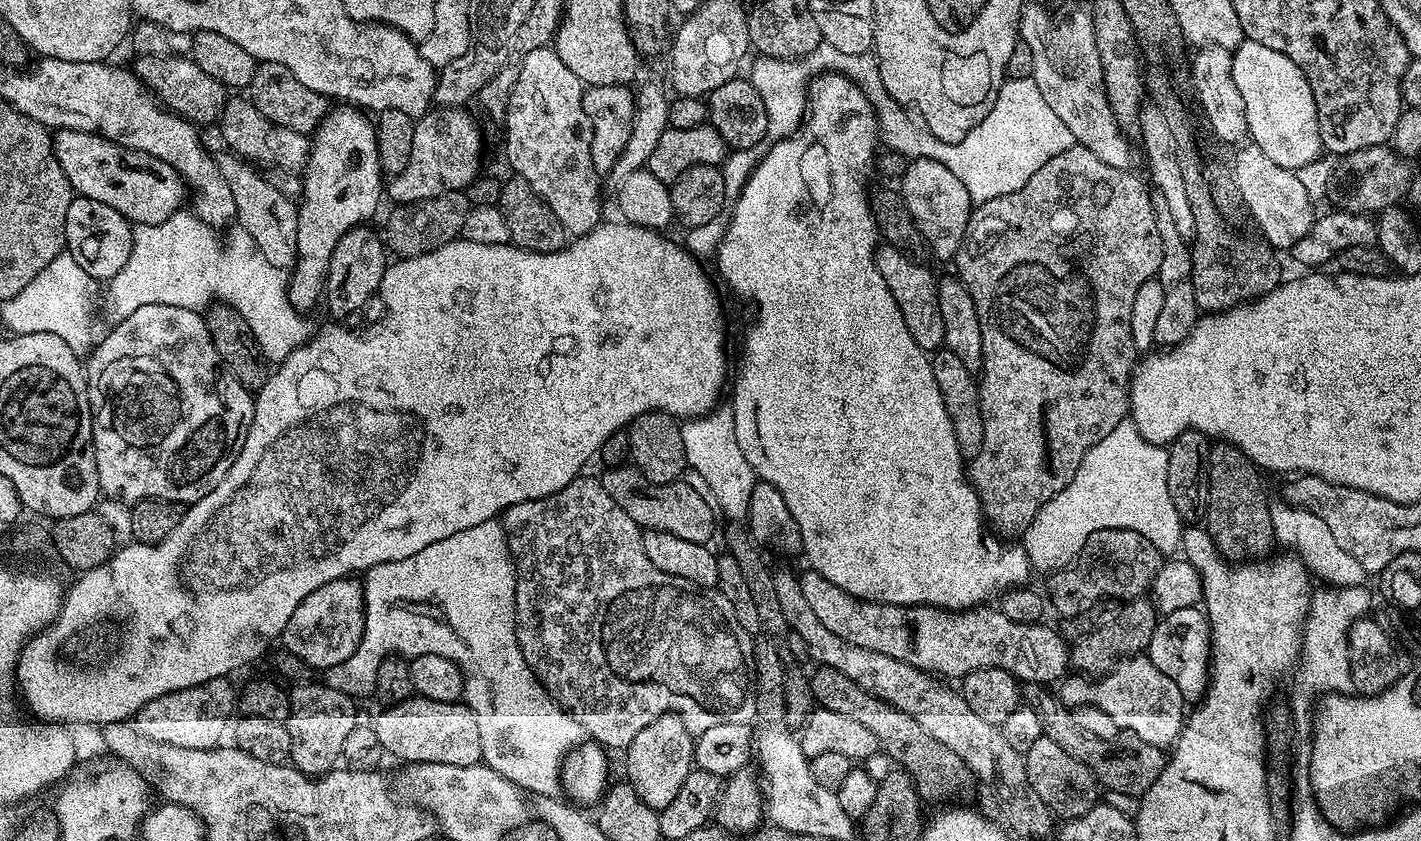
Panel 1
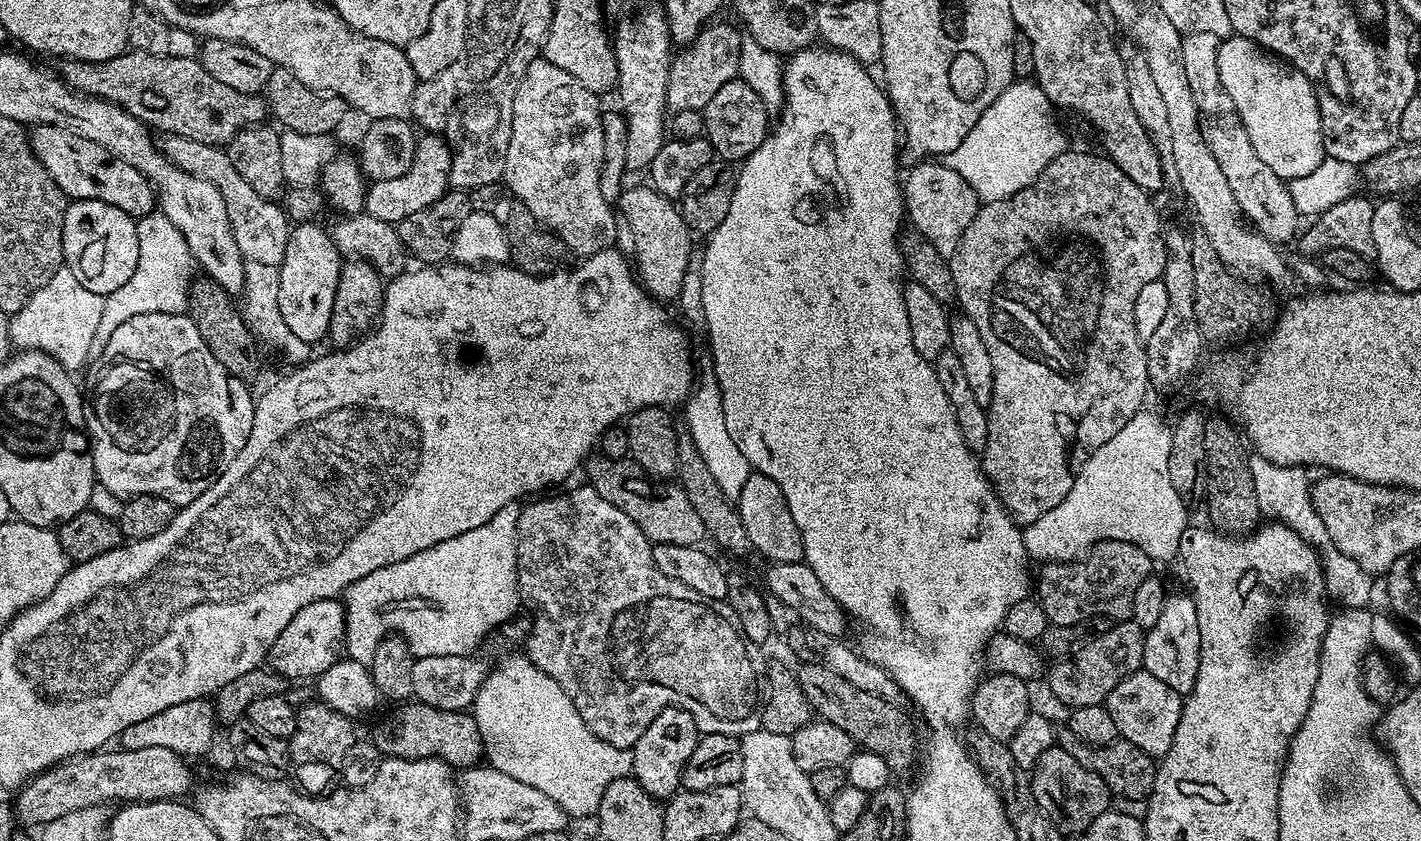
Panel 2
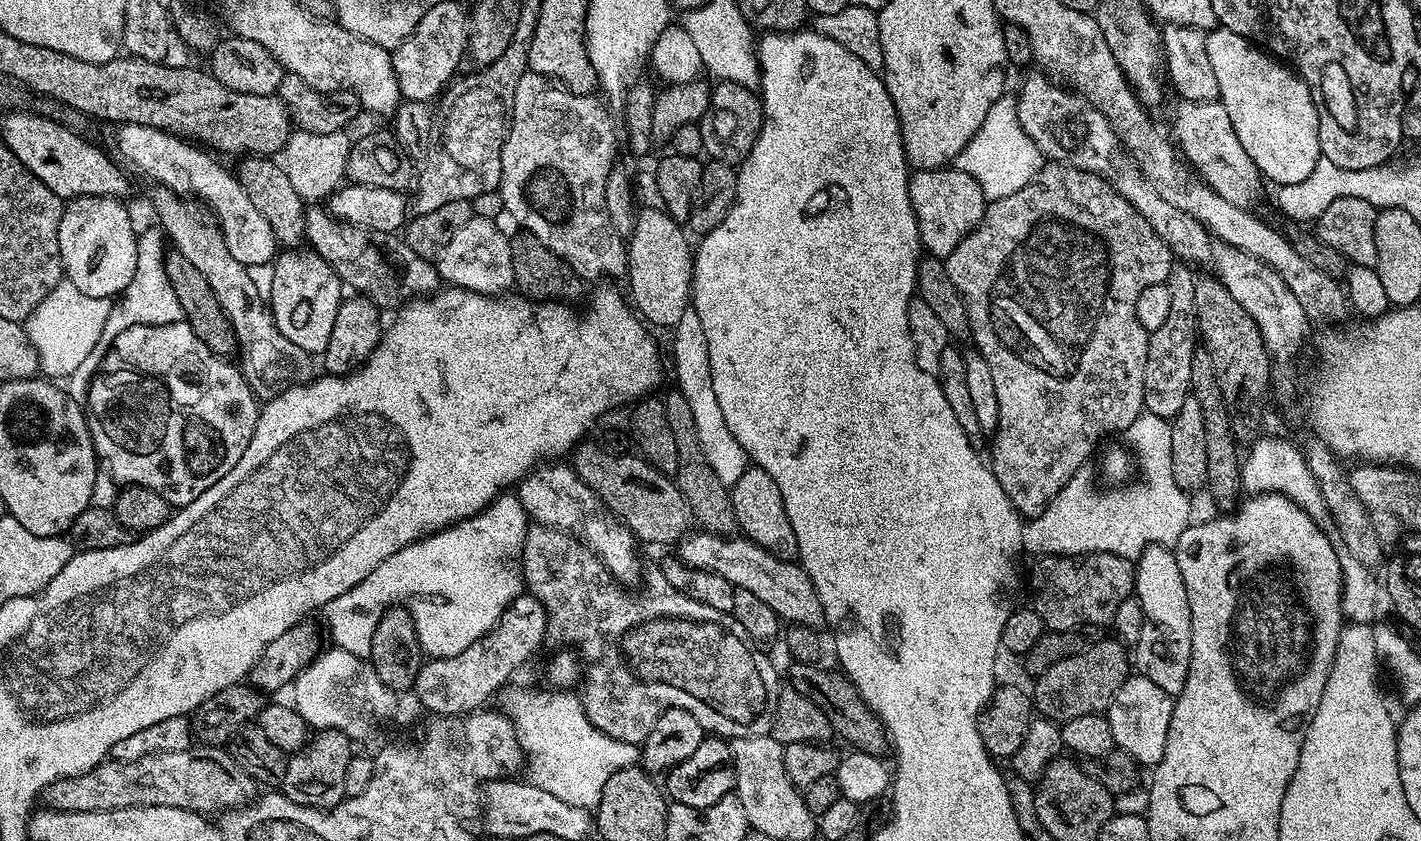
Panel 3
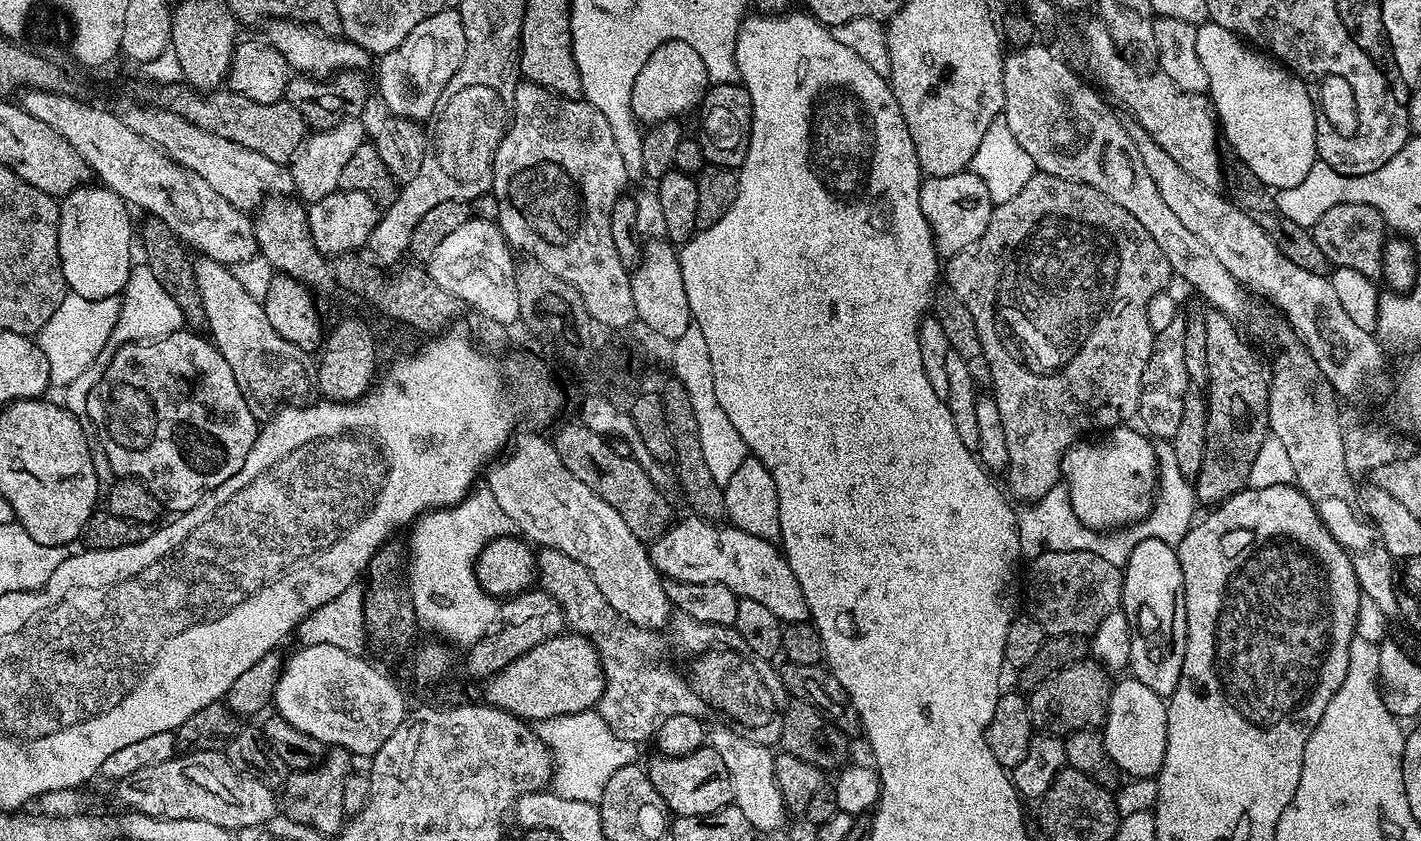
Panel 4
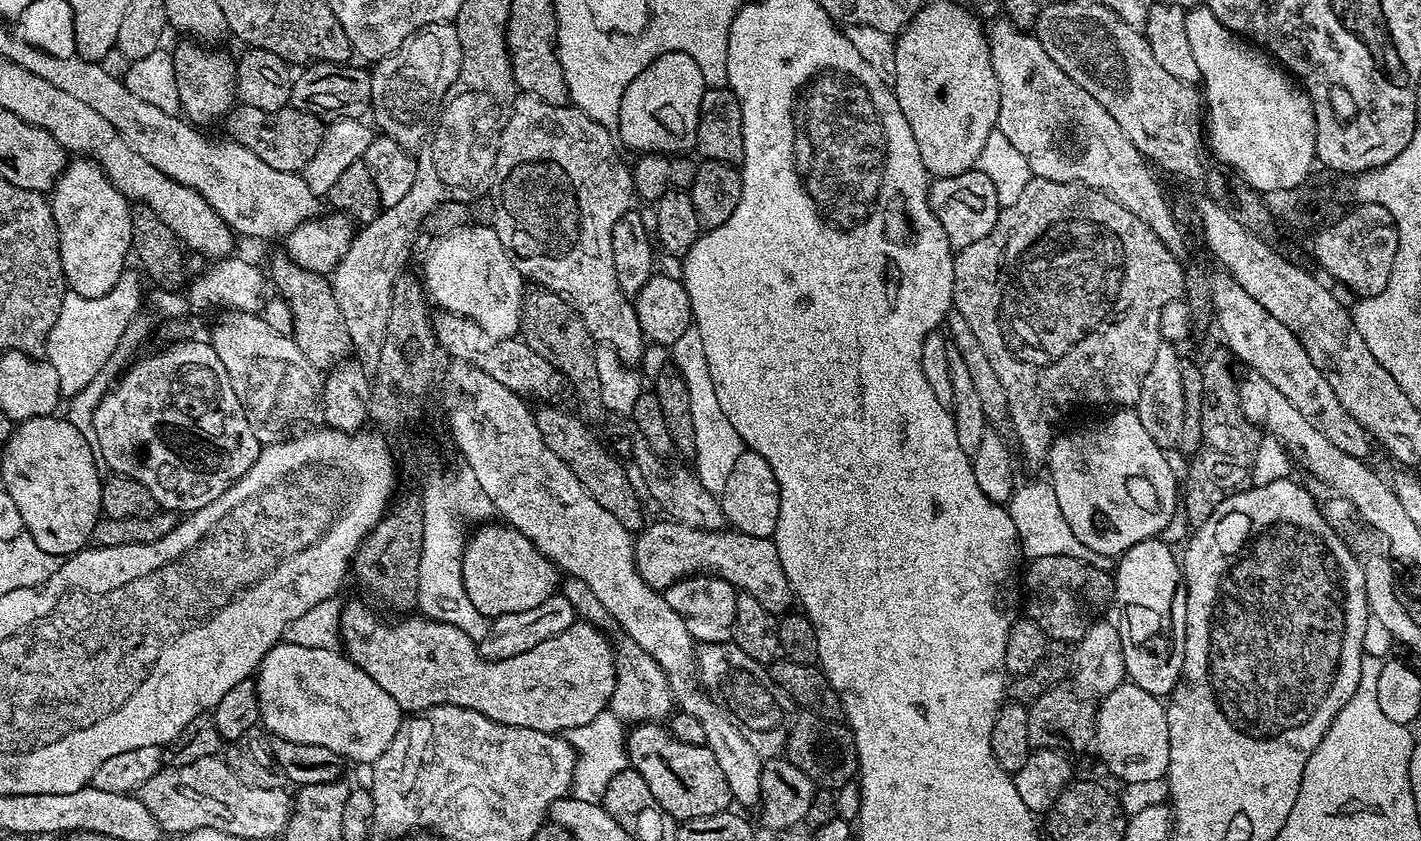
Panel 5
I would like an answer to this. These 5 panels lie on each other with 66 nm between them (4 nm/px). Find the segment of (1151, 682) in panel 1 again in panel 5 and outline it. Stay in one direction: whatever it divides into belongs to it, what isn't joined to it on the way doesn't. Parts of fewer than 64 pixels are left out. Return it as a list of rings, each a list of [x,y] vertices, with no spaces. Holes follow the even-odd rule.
[[[1131,682],[1118,685],[1099,701],[1095,748],[1101,762],[1124,784],[1165,778],[1170,762],[1170,730],[1161,697],[1152,696]]]

